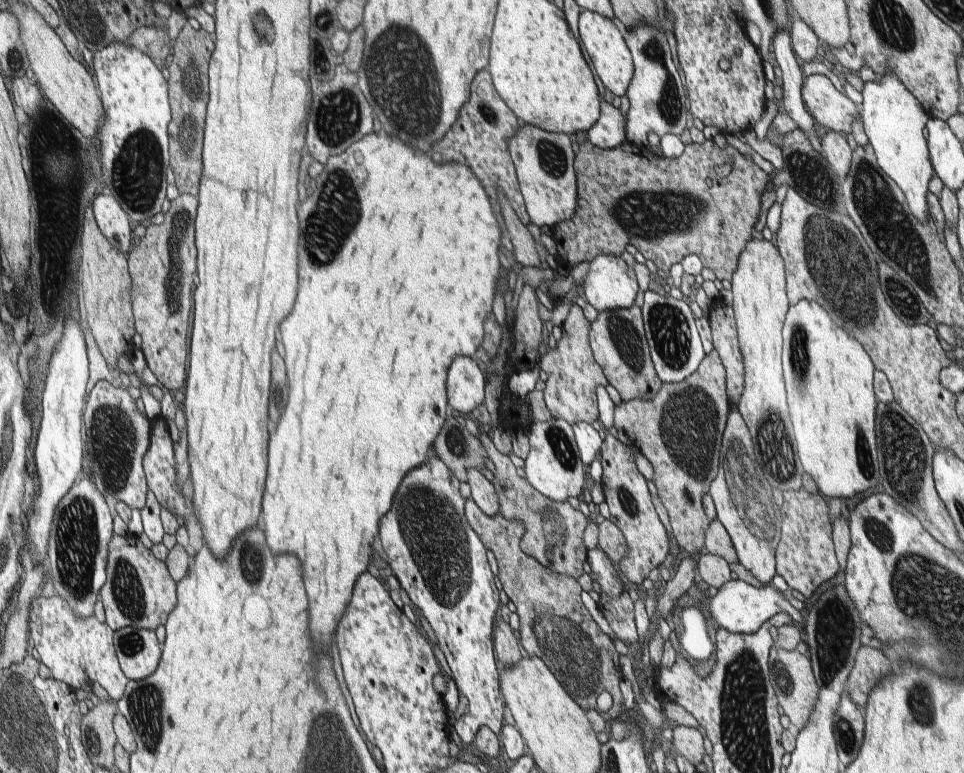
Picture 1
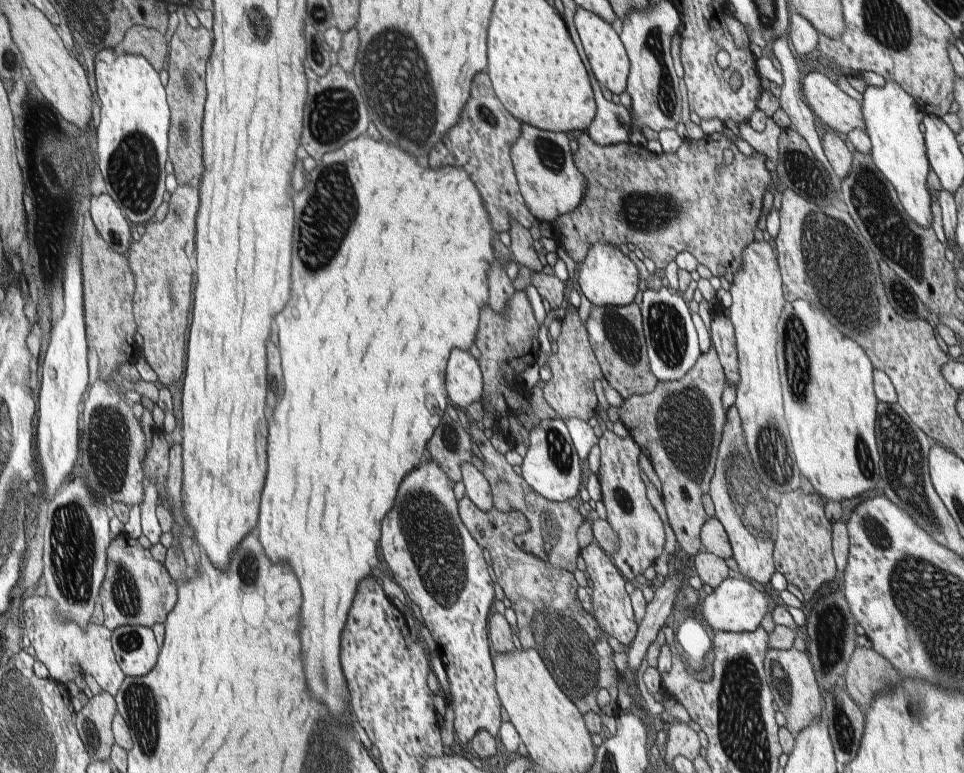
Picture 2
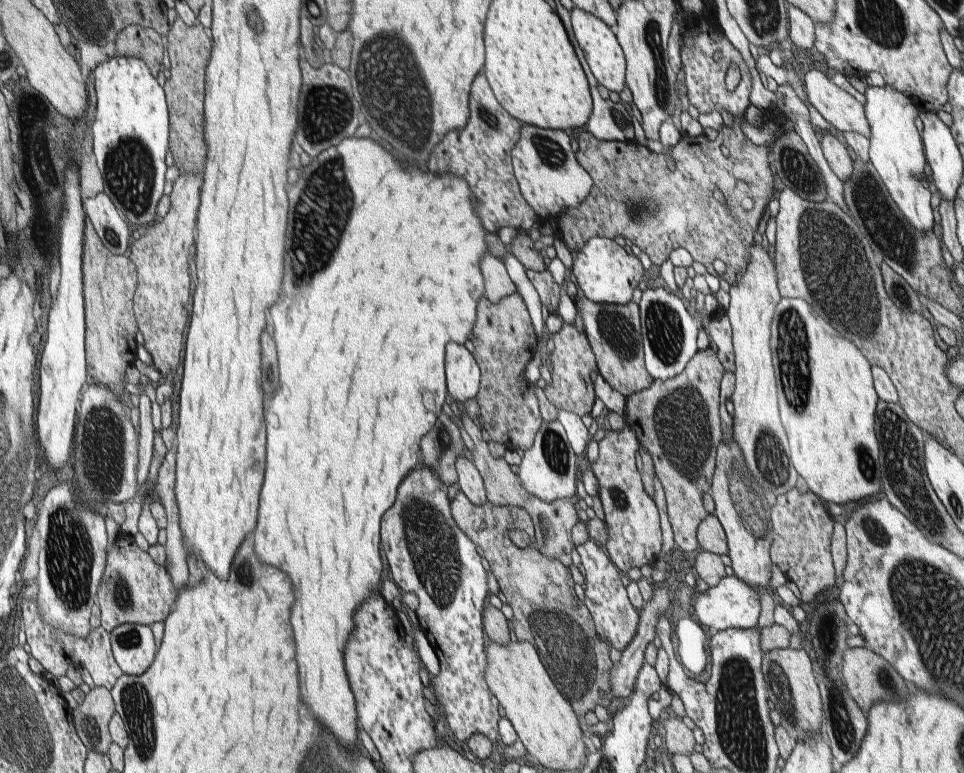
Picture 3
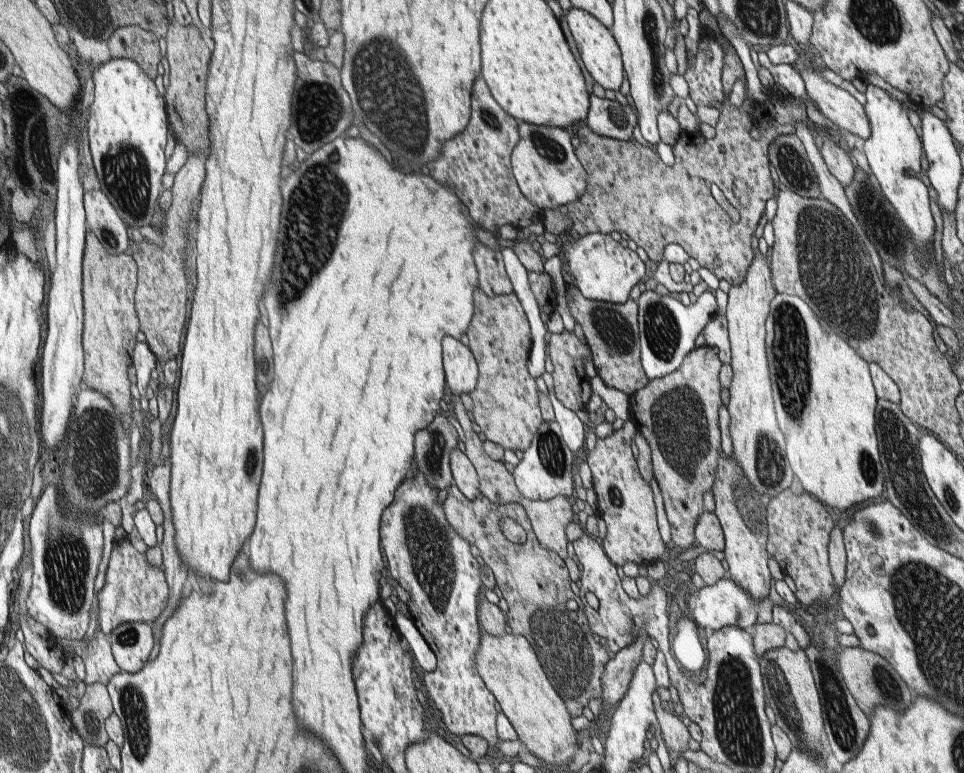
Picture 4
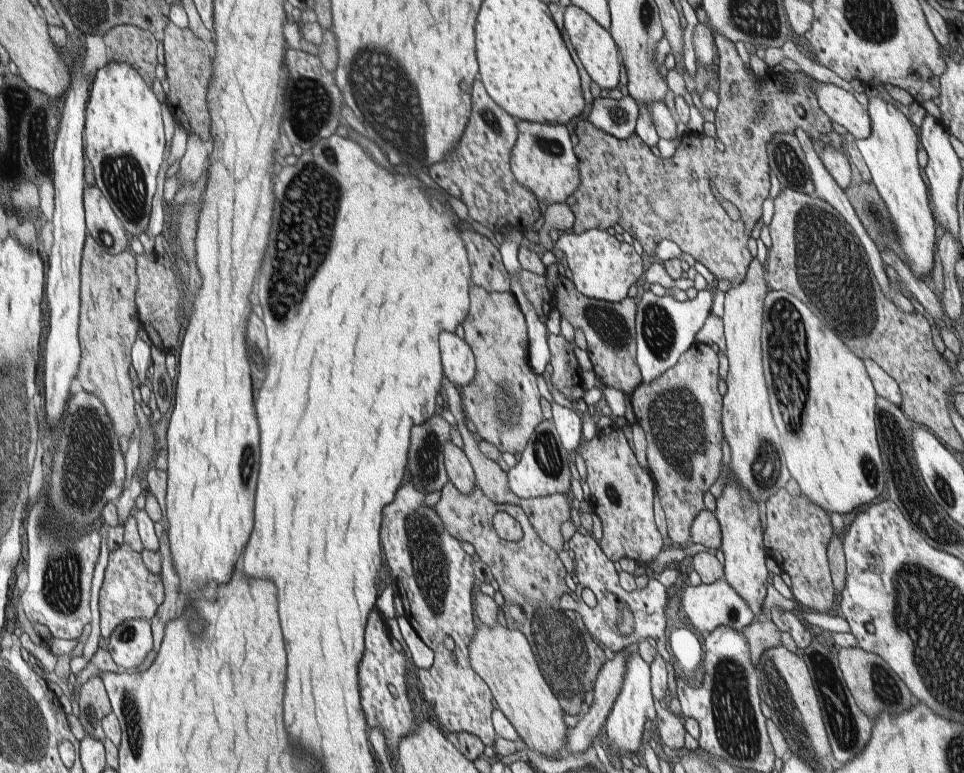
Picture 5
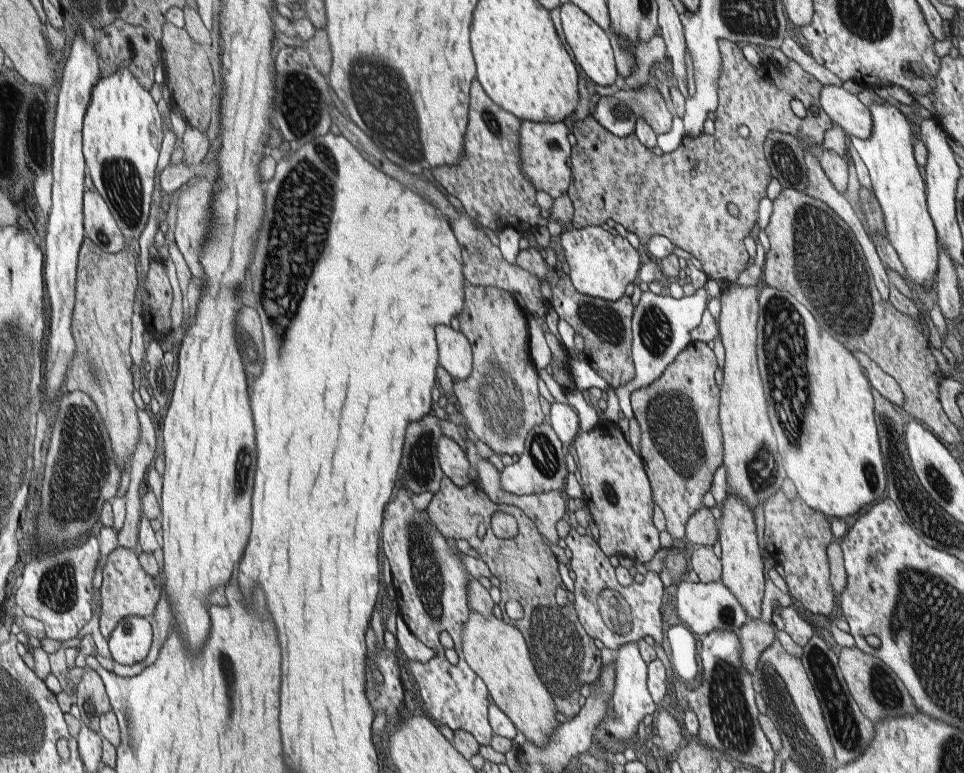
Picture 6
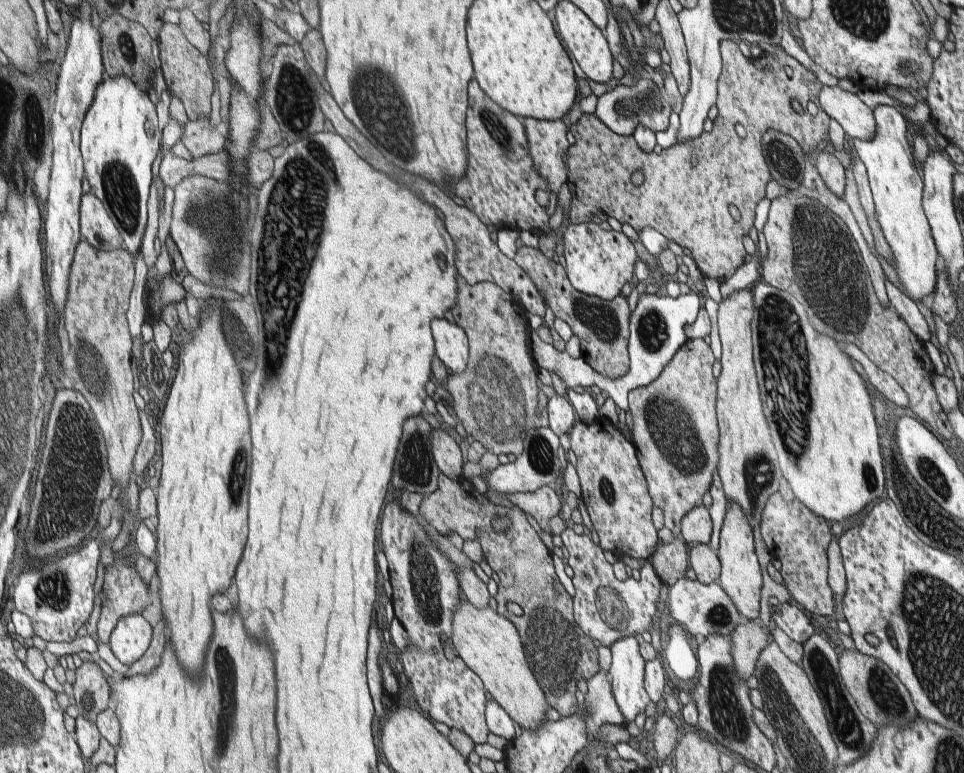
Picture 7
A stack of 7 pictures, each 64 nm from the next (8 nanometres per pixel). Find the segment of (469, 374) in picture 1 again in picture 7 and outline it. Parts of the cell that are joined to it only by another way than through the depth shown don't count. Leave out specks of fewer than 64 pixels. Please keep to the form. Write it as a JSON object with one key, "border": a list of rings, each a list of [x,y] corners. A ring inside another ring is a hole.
{"border":[[[441,318],[431,320],[431,334],[437,358],[447,366],[451,374],[463,374],[469,362],[469,338],[465,330]]]}

